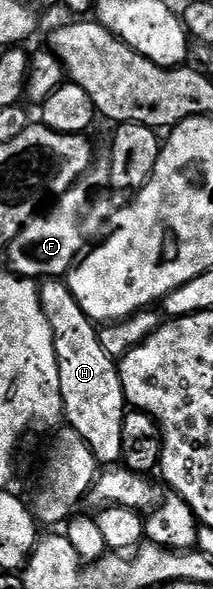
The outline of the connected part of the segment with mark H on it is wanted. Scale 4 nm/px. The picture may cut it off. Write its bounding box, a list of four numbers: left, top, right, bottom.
[39,279,126,466]

